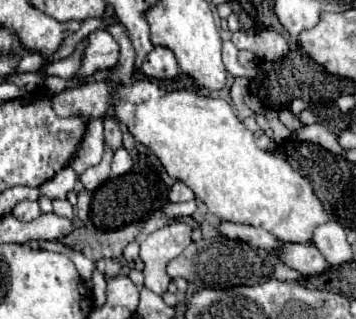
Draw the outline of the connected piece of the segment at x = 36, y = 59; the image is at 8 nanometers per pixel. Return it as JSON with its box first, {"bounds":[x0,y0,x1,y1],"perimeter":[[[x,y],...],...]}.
{"bounds":[17,53,43,73],"perimeter":[[[27,53],[19,65],[17,65],[17,73],[27,73],[27,71],[37,71],[43,67],[43,57],[39,53]]]}

